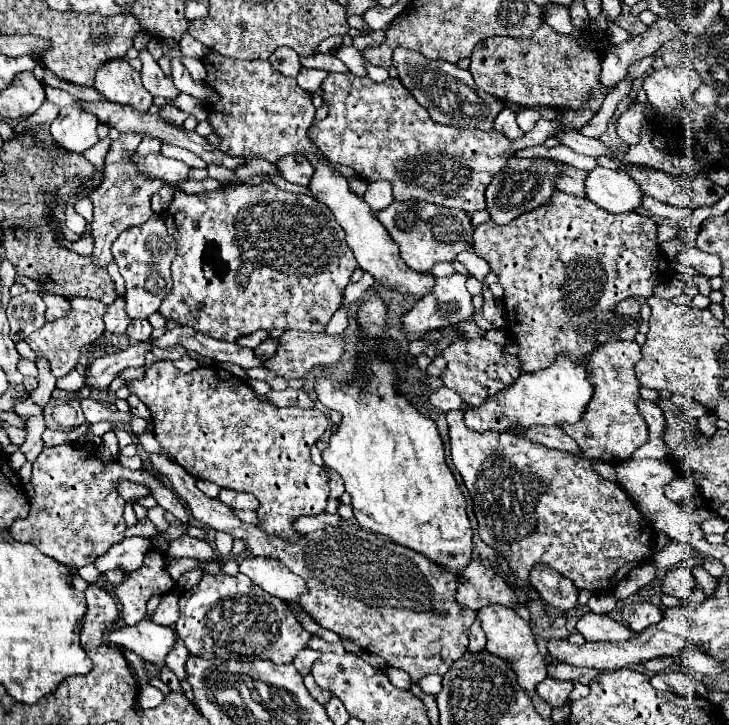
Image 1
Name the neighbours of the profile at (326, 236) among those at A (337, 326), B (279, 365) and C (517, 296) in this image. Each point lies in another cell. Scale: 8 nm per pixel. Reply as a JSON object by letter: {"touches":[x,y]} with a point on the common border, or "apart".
{"A":{"touches":[331,317]},"B":{"touches":[305,331]},"C":"apart"}

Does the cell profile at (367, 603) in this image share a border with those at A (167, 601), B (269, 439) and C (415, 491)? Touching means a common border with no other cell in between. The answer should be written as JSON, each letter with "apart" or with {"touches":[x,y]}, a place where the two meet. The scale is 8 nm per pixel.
{"A":"apart","B":{"touches":[277,536]},"C":{"touches":[407,547]}}

